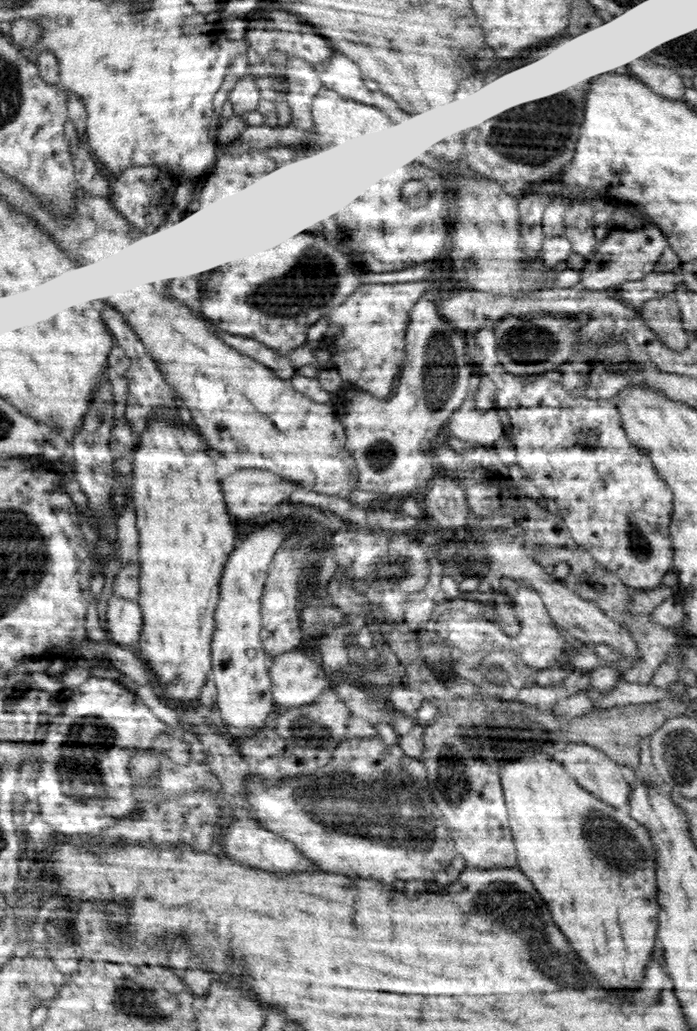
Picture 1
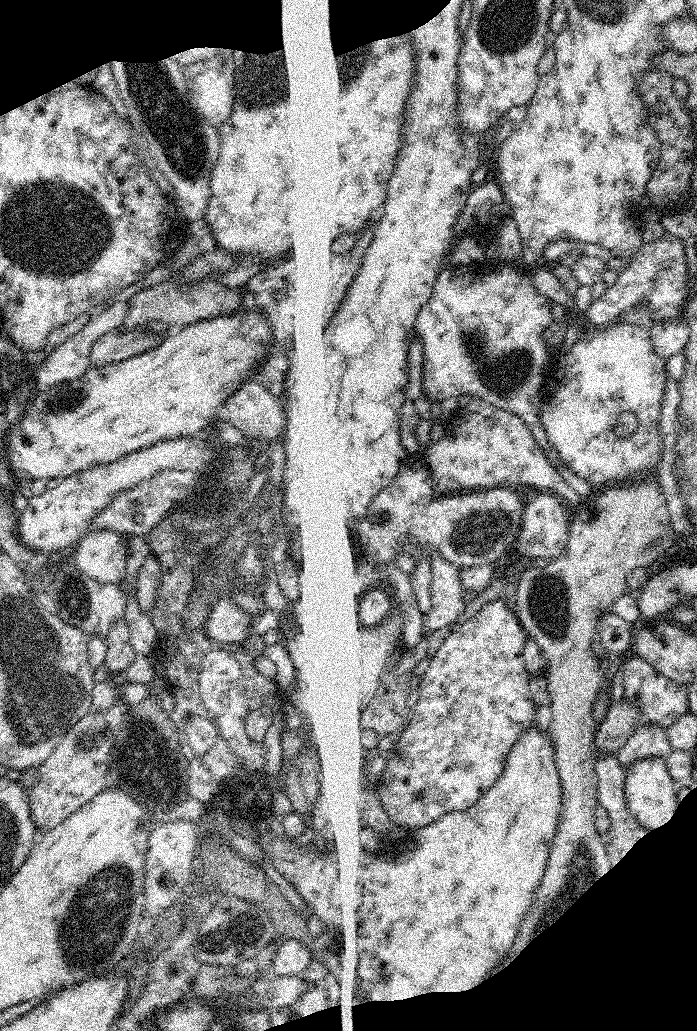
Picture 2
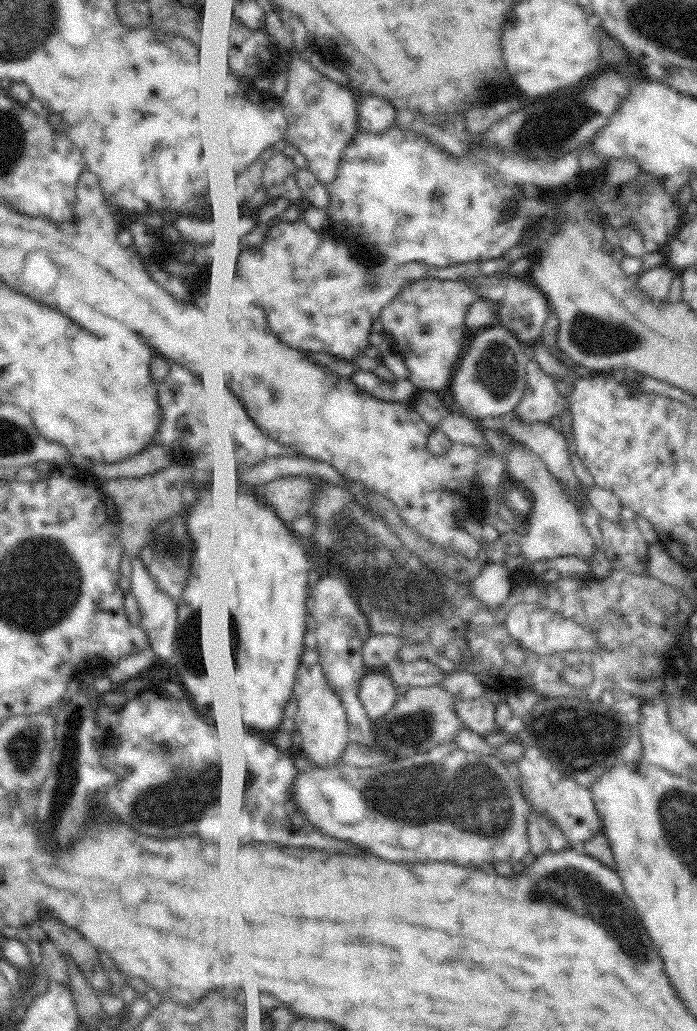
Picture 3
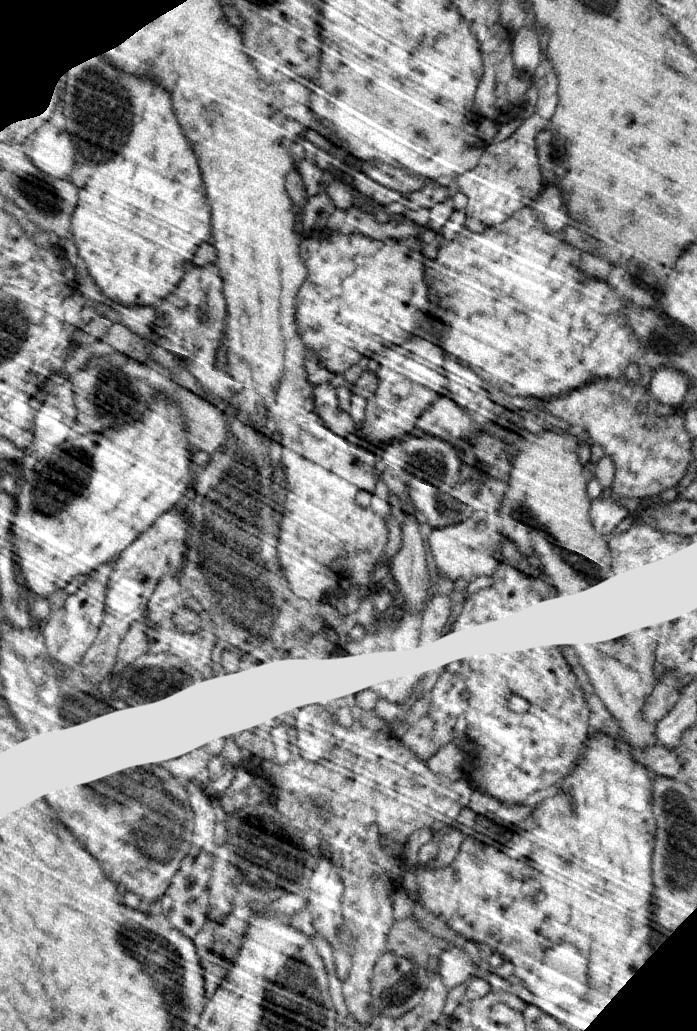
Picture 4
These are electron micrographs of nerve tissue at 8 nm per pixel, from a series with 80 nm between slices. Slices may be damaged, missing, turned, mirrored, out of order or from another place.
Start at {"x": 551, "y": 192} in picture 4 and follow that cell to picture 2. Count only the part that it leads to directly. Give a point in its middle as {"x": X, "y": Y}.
{"x": 669, "y": 338}

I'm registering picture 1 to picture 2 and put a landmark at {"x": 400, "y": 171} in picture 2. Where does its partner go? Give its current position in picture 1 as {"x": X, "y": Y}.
{"x": 67, "y": 253}

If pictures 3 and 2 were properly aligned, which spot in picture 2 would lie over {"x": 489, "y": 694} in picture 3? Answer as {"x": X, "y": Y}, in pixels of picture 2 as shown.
{"x": 144, "y": 663}

